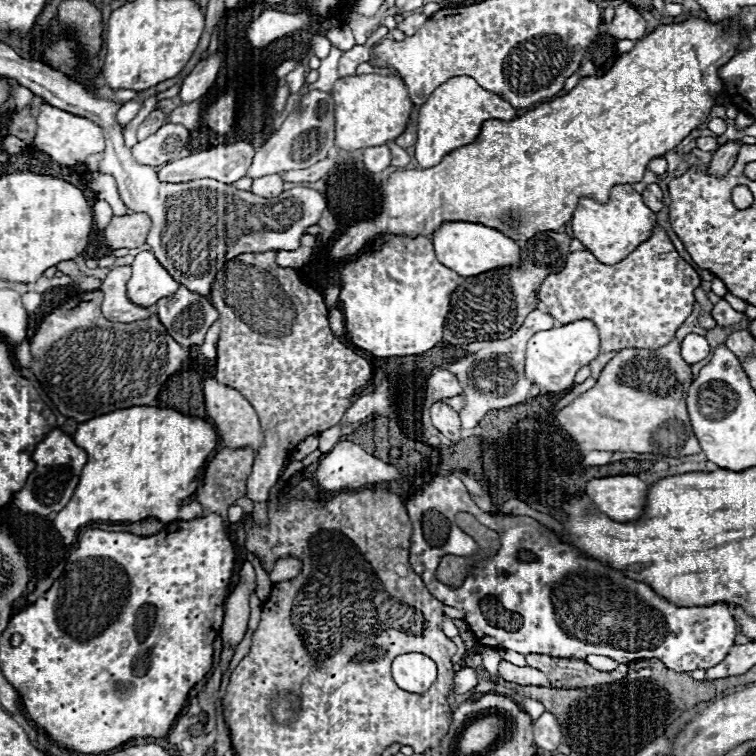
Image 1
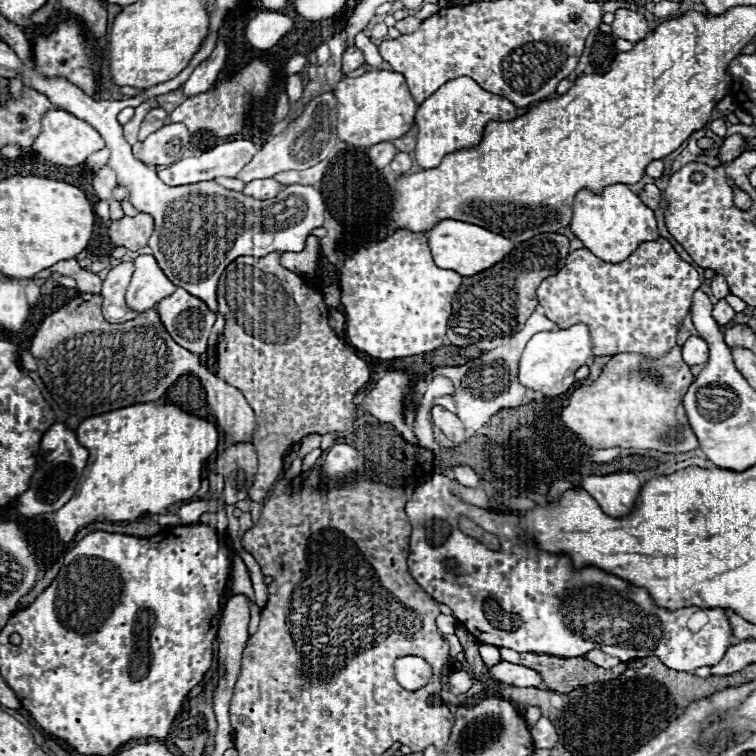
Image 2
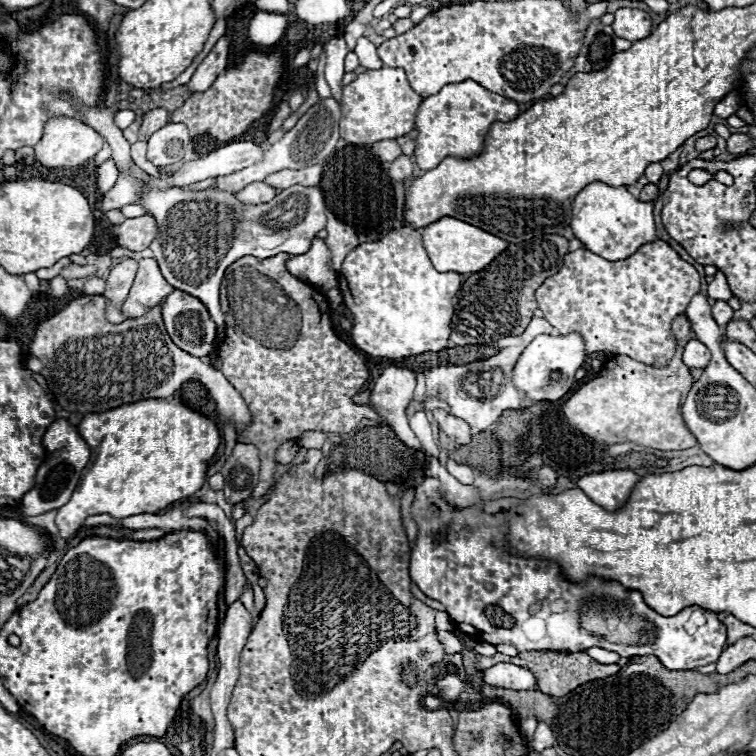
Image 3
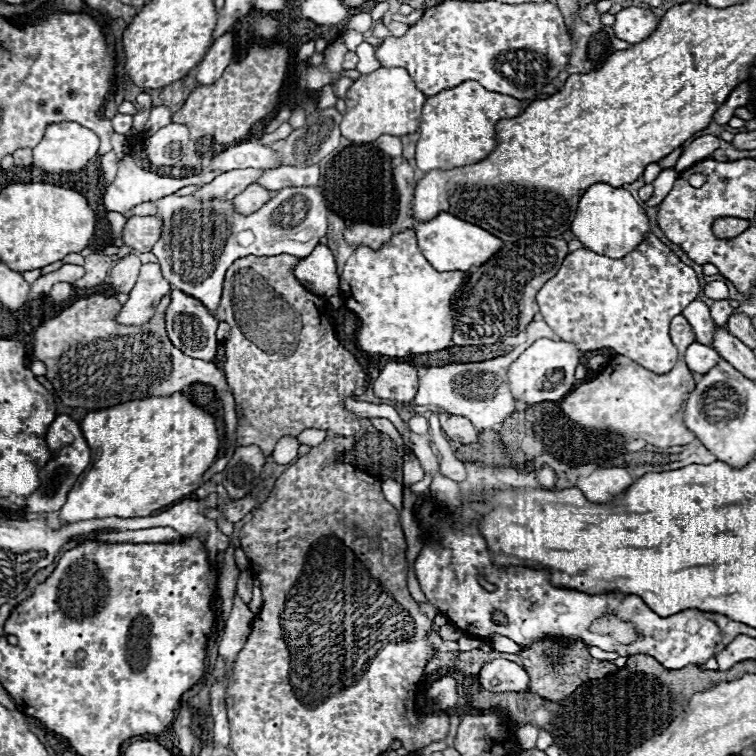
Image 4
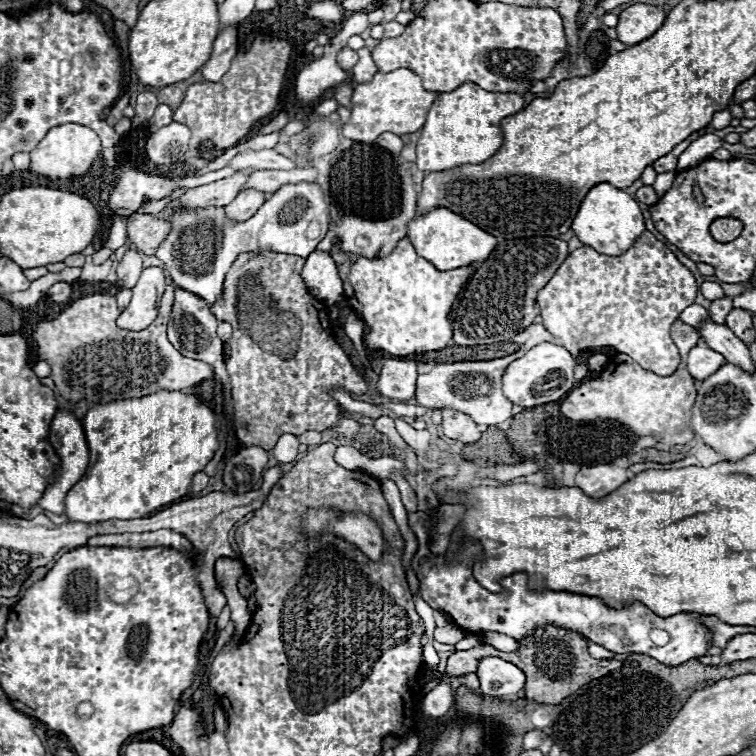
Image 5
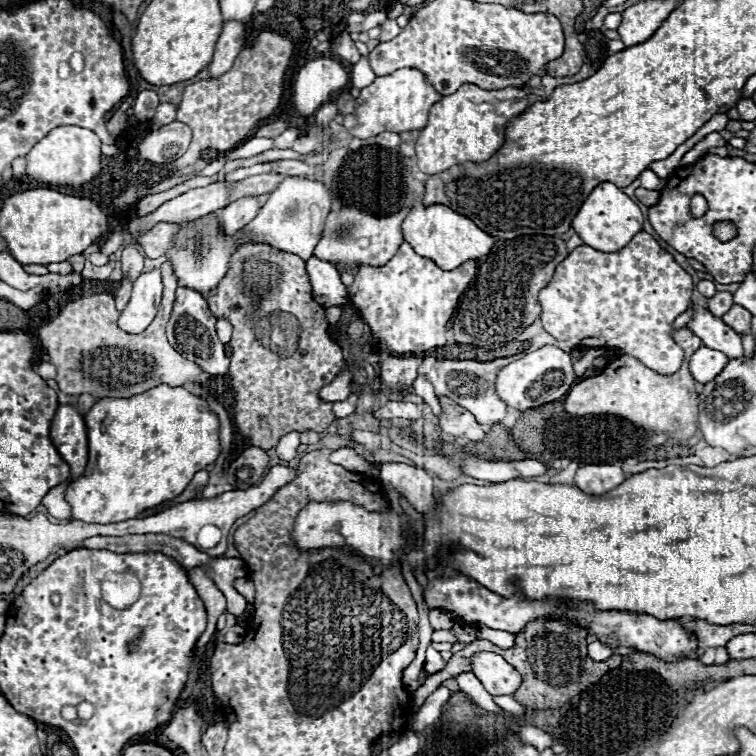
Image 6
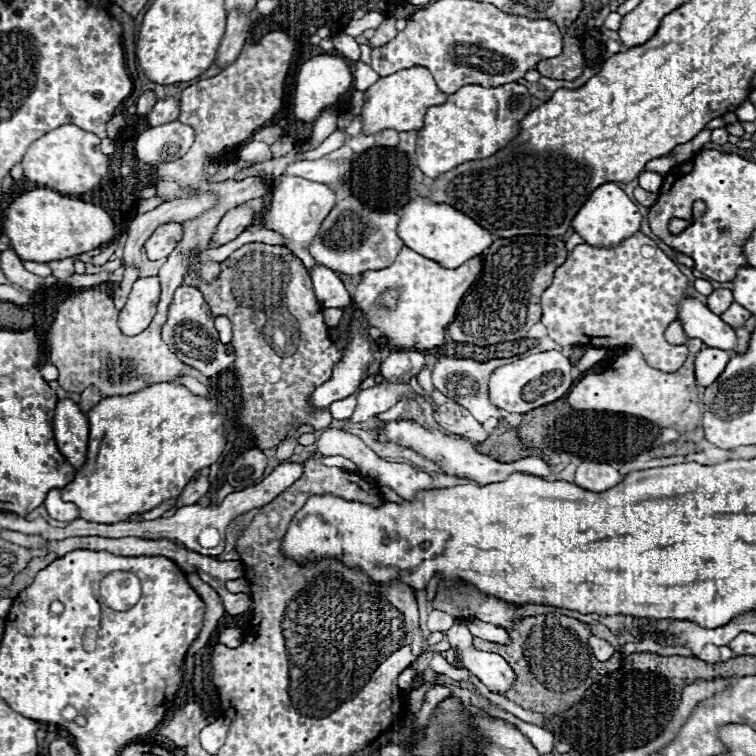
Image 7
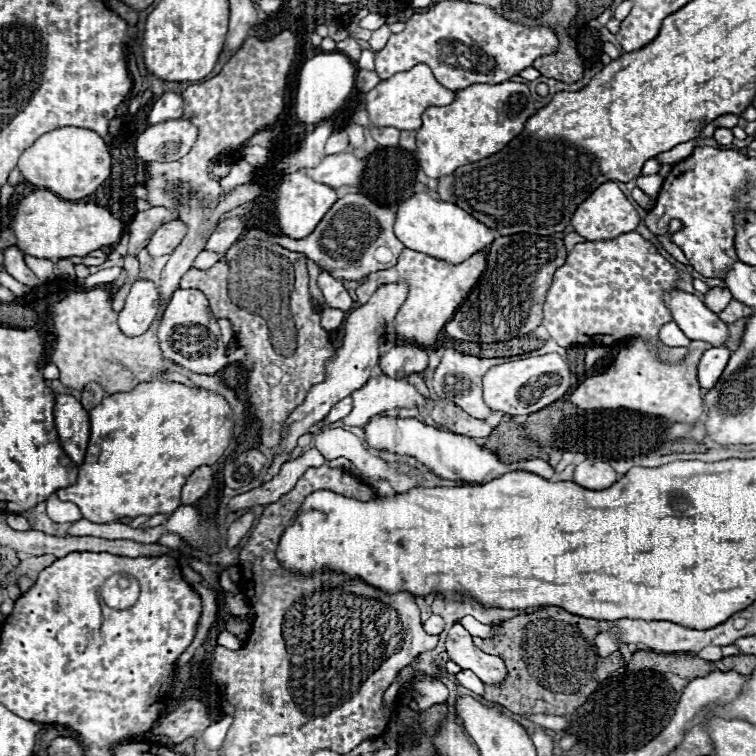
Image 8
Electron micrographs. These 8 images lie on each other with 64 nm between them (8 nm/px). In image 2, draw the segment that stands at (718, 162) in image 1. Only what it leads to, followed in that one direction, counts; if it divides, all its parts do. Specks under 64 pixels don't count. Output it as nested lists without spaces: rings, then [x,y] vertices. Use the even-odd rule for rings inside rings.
[[[738,134],[726,138],[724,144],[722,144],[722,148],[720,148],[720,152],[718,152],[720,164],[730,164],[730,162],[734,162],[746,148],[748,148],[746,138],[742,138],[742,136],[738,136]]]

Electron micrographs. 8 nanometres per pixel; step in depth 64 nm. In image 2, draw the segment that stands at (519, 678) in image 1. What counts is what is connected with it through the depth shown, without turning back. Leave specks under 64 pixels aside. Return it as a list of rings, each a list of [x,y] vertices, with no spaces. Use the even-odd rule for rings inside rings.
[[[504,660],[498,666],[494,666],[490,670],[490,674],[498,682],[504,682],[504,684],[510,684],[510,686],[518,686],[518,688],[530,688],[530,686],[538,688],[540,684],[544,684],[542,676],[538,672],[534,672],[532,668],[510,664],[510,662],[504,662]]]

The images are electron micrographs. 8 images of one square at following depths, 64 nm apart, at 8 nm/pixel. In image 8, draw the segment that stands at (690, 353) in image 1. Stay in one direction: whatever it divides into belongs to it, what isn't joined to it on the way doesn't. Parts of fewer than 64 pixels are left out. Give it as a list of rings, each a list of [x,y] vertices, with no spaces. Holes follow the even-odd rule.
[[[708,348],[698,362],[698,382],[702,388],[710,390],[718,378],[722,376],[722,368],[726,368],[726,360],[730,358],[728,348]]]

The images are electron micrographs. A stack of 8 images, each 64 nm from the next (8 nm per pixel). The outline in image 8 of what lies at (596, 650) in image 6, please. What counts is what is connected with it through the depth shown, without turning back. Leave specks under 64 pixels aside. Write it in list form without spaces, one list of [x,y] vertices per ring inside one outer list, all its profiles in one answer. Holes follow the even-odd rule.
[[[598,634],[594,638],[594,644],[598,648],[600,658],[606,658],[606,656],[610,656],[610,652],[616,652],[620,648],[620,642],[616,640],[614,634]]]

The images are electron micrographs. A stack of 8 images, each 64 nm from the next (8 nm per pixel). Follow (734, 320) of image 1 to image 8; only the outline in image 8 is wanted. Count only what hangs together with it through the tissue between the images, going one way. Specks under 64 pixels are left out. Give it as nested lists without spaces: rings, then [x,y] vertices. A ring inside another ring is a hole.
[[[712,288],[708,294],[706,294],[706,298],[704,298],[704,304],[712,310],[712,312],[722,312],[726,306],[728,306],[728,302],[732,300],[732,294],[730,294],[730,290],[728,288]]]

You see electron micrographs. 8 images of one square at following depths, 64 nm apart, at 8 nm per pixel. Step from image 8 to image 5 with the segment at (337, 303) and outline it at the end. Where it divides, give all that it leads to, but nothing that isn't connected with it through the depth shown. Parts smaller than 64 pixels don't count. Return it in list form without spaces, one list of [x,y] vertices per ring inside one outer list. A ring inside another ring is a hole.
[[[314,250],[306,258],[306,264],[304,264],[300,276],[306,282],[310,294],[314,298],[318,298],[320,302],[332,306],[345,299],[336,262],[332,260],[332,256],[328,252]]]

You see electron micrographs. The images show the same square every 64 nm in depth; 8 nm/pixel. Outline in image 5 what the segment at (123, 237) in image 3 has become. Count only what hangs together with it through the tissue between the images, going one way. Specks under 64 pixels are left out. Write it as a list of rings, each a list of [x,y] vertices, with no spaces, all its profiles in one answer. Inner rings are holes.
[[[152,214],[128,216],[128,240],[144,254],[154,254],[168,232],[170,224]]]

